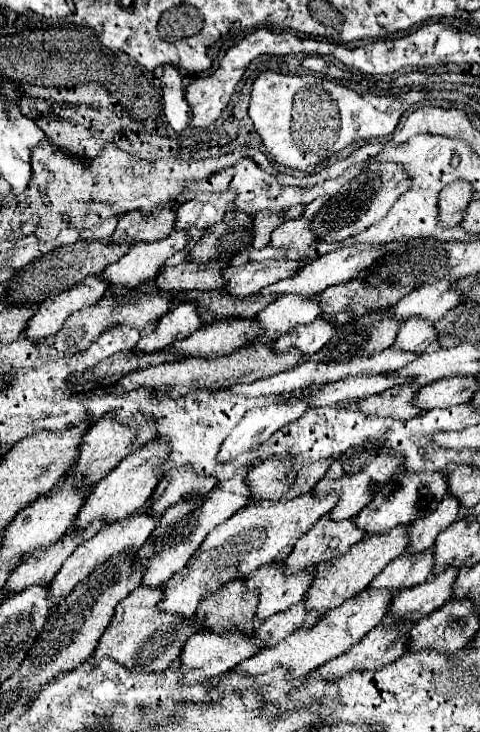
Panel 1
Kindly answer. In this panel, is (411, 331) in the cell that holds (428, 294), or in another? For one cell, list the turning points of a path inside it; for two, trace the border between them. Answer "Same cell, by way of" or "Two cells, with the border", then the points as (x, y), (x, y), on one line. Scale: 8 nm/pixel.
Two cells, with the border (402, 322), (409, 321), (409, 319), (419, 318), (425, 320), (427, 323), (432, 324), (432, 326), (435, 326)

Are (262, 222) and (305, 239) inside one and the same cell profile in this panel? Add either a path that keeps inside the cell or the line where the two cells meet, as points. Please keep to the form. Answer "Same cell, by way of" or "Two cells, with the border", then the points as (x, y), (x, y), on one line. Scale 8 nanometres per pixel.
Two cells, with the border (268, 246), (268, 244), (270, 243), (272, 232), (284, 221)

